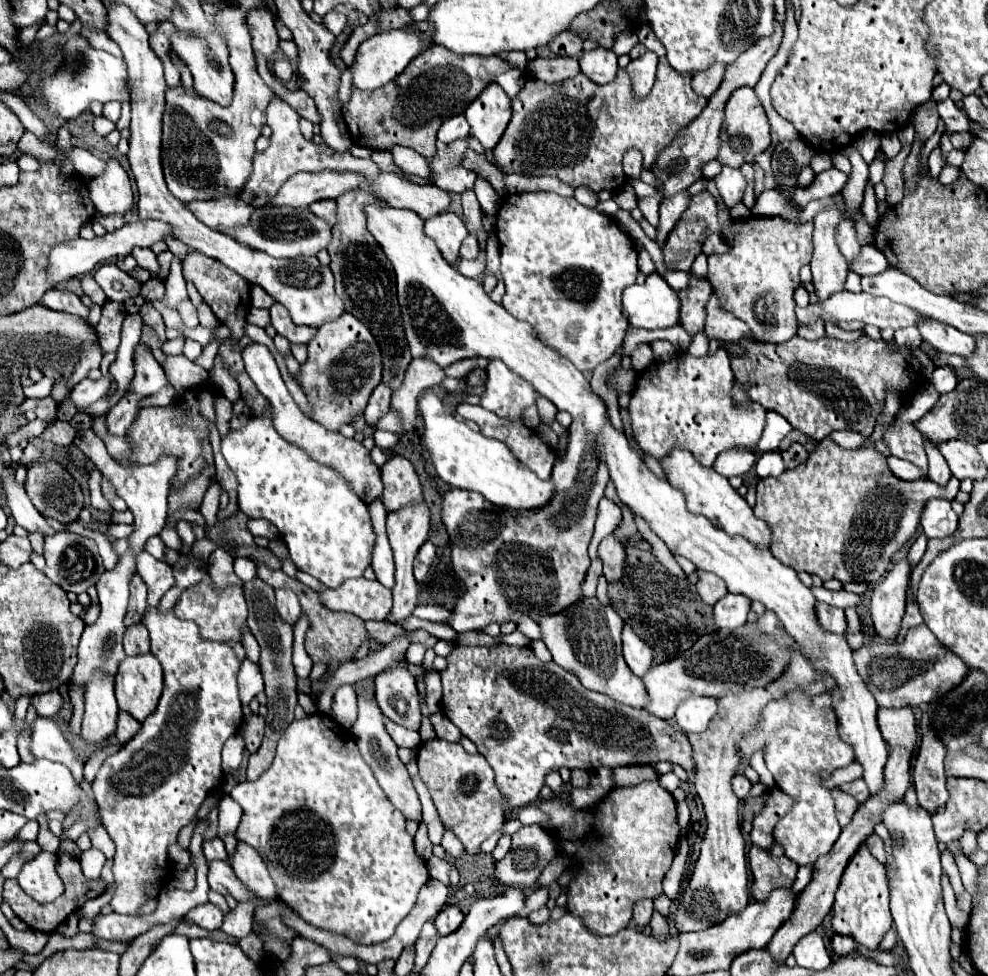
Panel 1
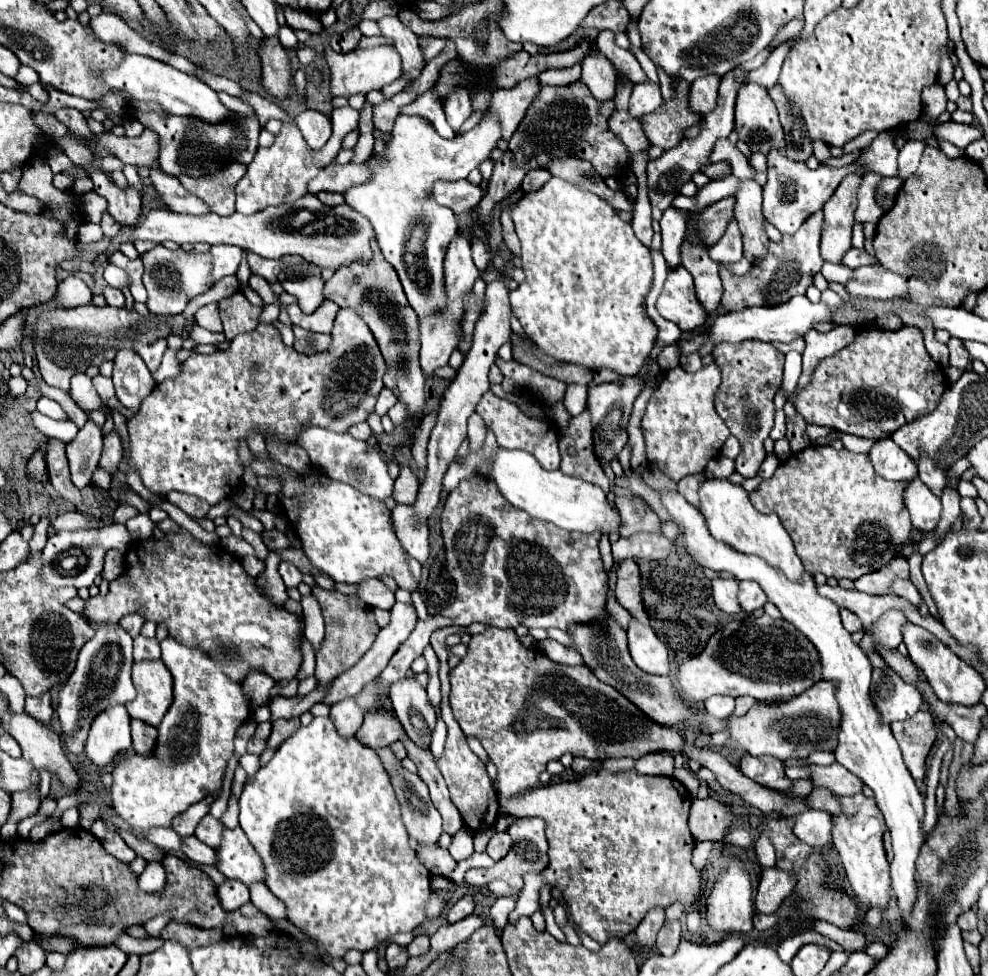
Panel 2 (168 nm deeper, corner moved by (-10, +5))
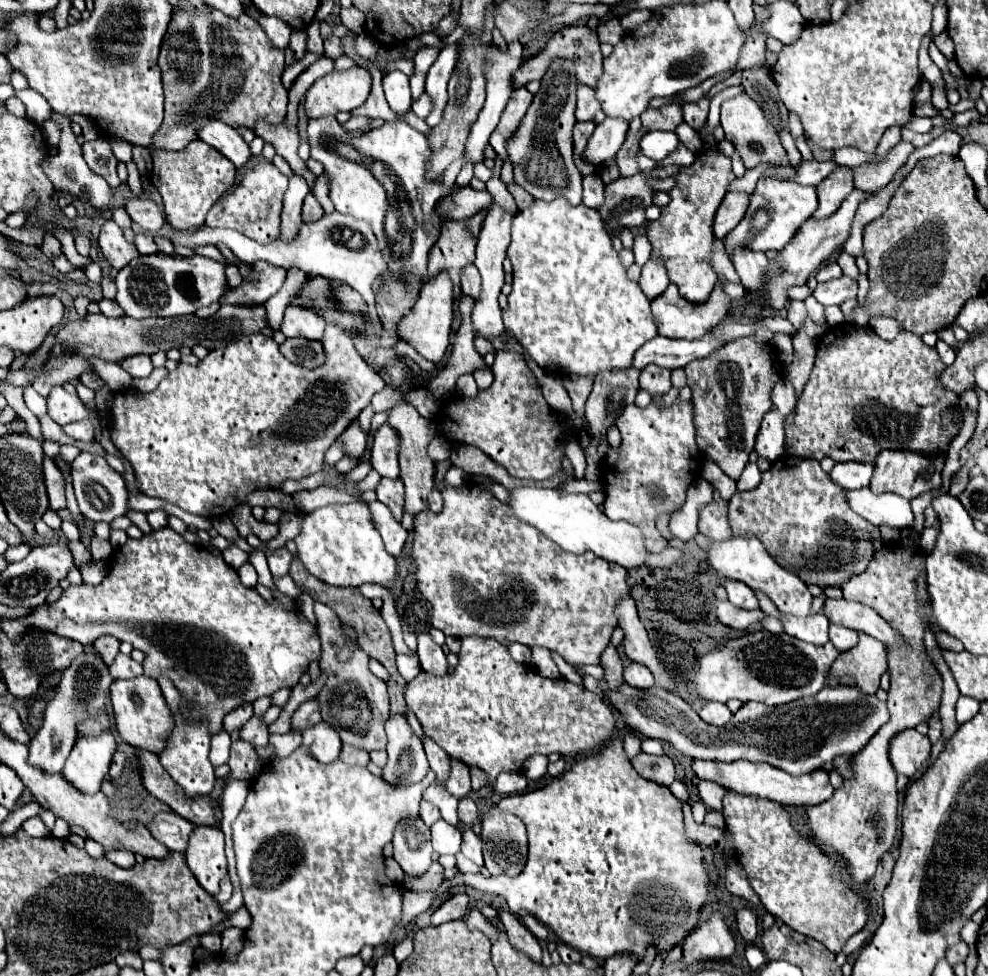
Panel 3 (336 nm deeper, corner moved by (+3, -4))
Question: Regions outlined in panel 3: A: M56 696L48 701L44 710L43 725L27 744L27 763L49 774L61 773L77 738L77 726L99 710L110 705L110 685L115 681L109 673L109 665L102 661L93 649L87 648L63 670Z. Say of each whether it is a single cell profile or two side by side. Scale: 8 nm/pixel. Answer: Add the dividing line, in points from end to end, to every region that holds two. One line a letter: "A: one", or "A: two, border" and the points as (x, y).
A: one

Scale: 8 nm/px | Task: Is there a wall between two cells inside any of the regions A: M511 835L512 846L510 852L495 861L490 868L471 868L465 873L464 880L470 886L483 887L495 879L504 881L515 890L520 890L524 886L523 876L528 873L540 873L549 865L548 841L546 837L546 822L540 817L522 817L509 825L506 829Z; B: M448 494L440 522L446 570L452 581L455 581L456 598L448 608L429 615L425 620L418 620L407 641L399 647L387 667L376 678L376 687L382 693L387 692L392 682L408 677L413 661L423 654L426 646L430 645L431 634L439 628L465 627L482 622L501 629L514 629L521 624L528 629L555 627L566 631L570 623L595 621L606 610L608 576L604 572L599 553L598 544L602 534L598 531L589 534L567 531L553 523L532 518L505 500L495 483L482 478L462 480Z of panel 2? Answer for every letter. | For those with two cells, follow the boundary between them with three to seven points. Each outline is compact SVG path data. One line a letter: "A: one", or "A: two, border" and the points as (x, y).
A: one
B: one

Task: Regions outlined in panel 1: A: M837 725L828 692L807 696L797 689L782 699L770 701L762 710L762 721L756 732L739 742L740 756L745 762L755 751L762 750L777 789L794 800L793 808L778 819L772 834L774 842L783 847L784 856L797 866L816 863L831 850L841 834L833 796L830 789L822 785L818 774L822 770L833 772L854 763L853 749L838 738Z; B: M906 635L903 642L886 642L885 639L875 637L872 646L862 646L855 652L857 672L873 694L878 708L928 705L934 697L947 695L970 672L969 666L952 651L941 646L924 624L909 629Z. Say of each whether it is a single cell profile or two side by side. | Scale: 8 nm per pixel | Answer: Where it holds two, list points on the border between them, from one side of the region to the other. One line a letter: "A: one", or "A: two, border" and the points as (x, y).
A: one
B: one

